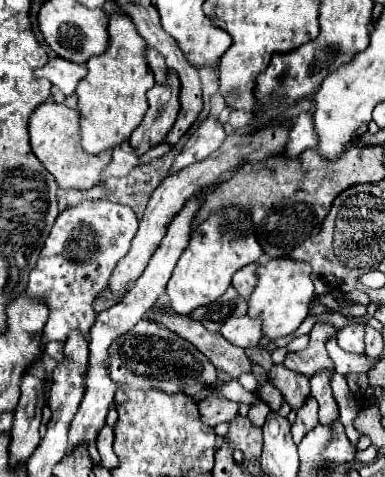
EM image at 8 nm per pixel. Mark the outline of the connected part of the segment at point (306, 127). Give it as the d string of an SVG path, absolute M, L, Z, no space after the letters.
M310 108L308 112L302 112L296 118L294 128L290 130L290 140L286 144L284 154L296 158L302 154L302 150L316 148L316 146L318 146L318 136L314 134L314 110Z

